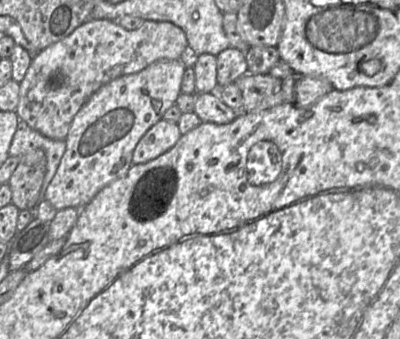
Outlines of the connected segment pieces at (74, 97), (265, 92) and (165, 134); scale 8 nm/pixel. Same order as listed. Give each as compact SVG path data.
M89 19L64 39L33 56L23 80L19 83L19 101L15 112L20 120L45 137L65 140L74 116L101 86L115 78L137 73L156 61L179 60L187 46L185 32L168 21L145 20L139 28L126 30L118 21Z
M247 73L237 79L243 98L243 110L247 113L261 112L286 103L283 80L269 74Z
M161 119L139 140L132 156L133 164L149 162L170 150L182 133L175 122Z

